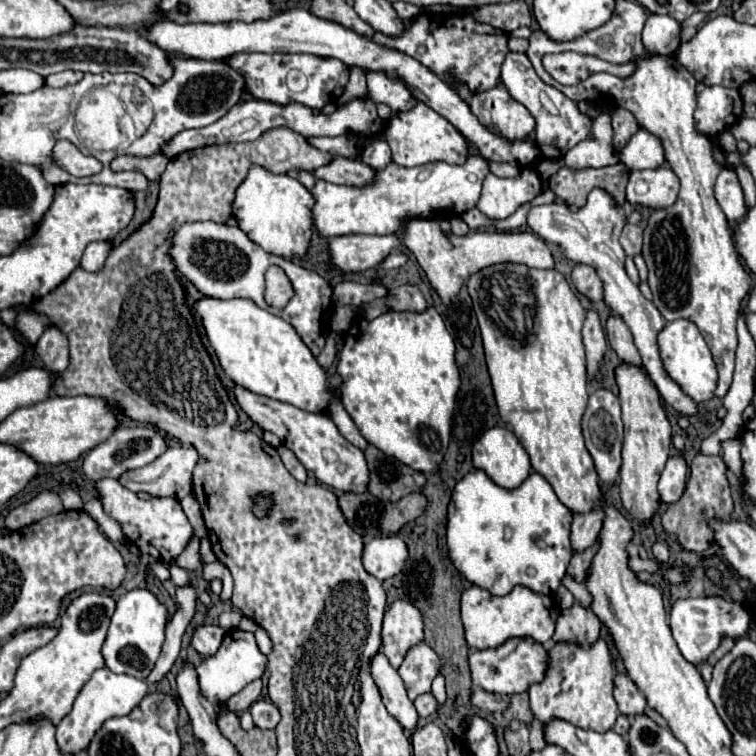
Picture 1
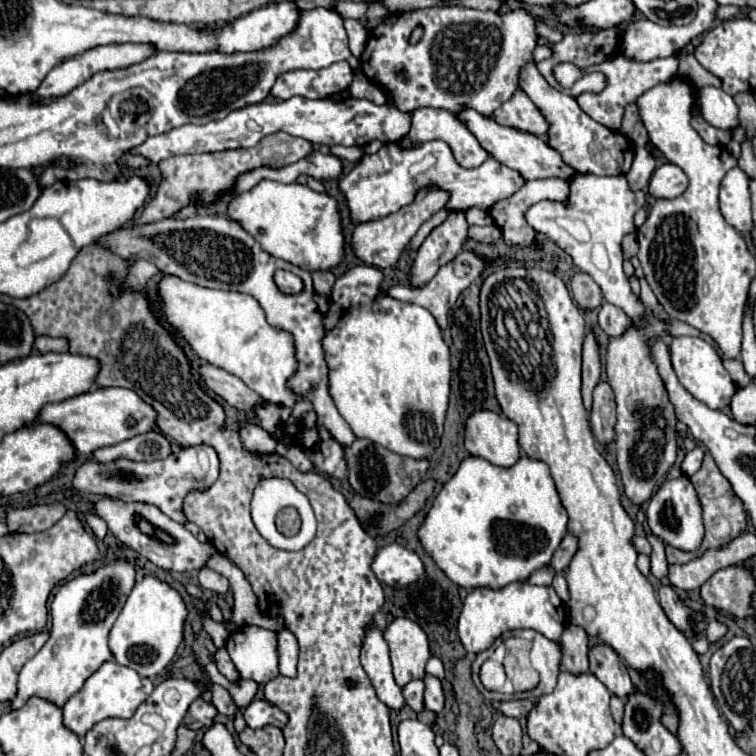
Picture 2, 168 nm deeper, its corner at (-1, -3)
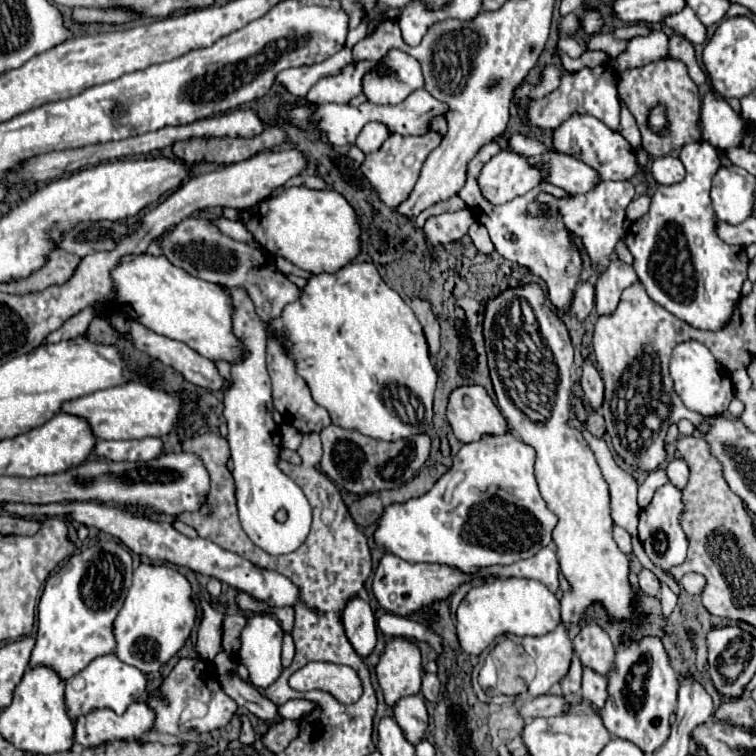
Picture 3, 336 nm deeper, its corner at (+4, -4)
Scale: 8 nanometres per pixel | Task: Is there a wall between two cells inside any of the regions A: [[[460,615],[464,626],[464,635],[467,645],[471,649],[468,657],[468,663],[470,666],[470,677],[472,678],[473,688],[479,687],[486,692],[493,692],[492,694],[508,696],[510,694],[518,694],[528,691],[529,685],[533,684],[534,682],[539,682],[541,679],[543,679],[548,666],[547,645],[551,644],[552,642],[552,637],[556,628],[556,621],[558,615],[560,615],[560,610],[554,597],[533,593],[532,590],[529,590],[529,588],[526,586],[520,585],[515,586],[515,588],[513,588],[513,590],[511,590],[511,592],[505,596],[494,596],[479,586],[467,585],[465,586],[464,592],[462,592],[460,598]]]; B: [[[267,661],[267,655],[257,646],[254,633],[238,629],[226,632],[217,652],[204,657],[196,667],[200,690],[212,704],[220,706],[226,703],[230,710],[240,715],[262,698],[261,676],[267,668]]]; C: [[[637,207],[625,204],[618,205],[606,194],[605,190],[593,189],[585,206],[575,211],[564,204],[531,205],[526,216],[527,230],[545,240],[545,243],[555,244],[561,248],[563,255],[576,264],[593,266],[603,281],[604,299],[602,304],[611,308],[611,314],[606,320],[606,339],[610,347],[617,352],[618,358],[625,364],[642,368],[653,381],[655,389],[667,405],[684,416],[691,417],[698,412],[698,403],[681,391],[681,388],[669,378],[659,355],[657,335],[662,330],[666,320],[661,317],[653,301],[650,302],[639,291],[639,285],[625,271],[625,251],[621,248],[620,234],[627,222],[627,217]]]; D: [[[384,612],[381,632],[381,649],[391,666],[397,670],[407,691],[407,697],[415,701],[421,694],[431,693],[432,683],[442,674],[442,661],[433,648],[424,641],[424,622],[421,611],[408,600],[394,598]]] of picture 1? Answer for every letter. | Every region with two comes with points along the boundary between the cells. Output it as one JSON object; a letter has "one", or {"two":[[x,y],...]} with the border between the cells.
{"A":{"two":[[546,646],[530,637],[513,637],[495,648],[471,650]]},"B":{"two":[[260,679],[256,678],[250,681],[225,702]]},"C":{"two":[[611,314],[617,314],[630,330],[633,343],[640,355],[644,368]]},"D":{"two":[[423,641],[414,643],[405,652],[396,669]]}}

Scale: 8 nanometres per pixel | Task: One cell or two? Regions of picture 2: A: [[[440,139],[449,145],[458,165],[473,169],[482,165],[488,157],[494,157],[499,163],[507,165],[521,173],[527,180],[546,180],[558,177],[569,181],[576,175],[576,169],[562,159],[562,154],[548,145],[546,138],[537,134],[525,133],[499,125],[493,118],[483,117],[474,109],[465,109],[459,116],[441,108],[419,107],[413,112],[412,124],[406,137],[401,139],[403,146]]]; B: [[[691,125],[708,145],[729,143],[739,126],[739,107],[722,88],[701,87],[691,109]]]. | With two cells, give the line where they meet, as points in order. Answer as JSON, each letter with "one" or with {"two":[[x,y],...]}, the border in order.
{"A":{"two":[[458,116],[457,118],[491,155]]},"B":{"two":[[696,101],[701,116],[709,124],[732,134]]}}

